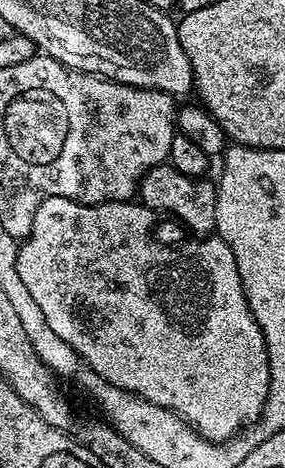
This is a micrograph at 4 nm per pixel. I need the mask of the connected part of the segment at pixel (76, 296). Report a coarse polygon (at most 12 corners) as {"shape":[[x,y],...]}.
{"shape":[[48,196],[17,249],[111,386],[232,440],[269,355],[231,246]]}

